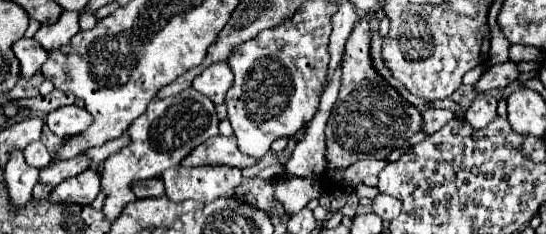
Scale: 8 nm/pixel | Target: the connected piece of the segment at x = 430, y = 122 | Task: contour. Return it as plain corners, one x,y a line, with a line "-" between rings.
428,109
422,113
424,117
424,129
428,135
436,133
438,129
442,129
448,121
452,121
456,117
456,113
452,109

